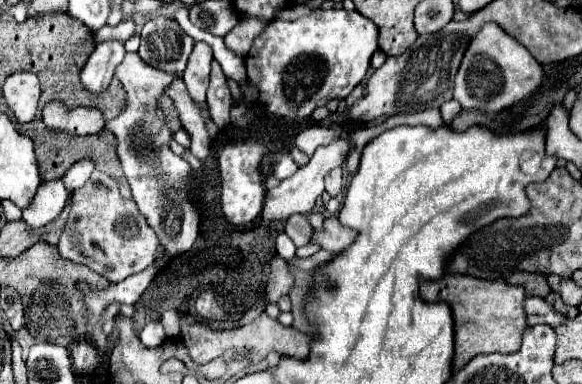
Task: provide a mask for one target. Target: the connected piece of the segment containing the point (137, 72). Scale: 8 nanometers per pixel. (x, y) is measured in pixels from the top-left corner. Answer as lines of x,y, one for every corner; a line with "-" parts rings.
125,54
123,62
115,68
115,78
119,78
127,92
127,104
117,118
107,120
105,128
117,138
117,156
139,212
155,230
161,248
171,256
177,256
195,244
203,210
193,192
193,170
187,160
179,158
169,148
173,132
157,104
159,96
163,96
167,86
175,80
175,74
145,64
139,54

